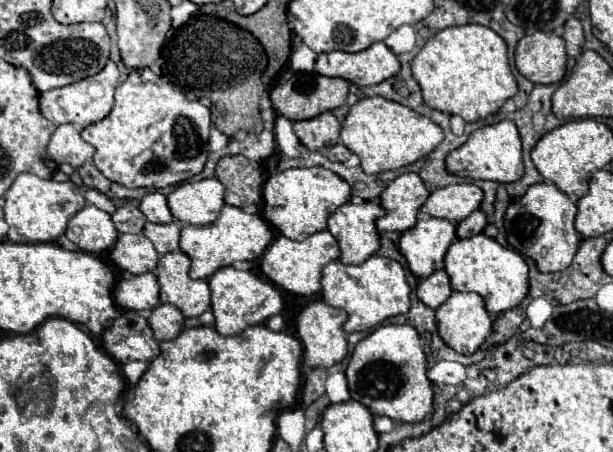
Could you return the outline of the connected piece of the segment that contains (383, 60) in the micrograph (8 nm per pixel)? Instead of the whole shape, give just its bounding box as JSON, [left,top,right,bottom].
[315,41,399,87]

